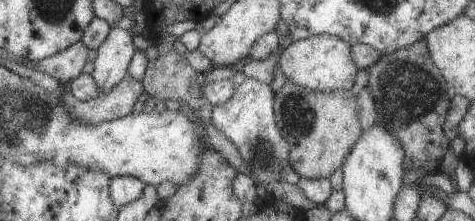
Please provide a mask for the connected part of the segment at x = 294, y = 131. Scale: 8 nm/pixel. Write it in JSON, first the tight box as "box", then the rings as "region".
{"box":[273,81,362,179],"region":[[[285,81],[282,88],[274,93],[273,111],[275,124],[283,134],[283,140],[289,144],[288,166],[305,179],[329,179],[343,165],[349,150],[362,134],[357,122],[356,96],[350,91],[313,92]]]}

